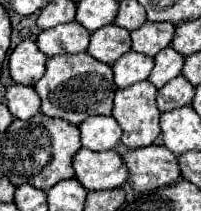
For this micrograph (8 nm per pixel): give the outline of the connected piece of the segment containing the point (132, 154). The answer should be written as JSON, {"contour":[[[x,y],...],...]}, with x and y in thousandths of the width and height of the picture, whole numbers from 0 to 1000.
{"contour":[[[816,687],[647,706],[607,735],[607,763],[627,773],[647,820],[627,867],[687,915],[756,905],[896,848],[886,744]]]}

